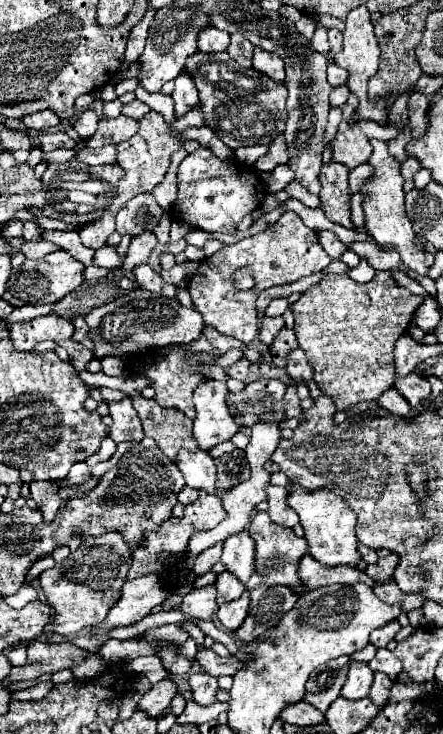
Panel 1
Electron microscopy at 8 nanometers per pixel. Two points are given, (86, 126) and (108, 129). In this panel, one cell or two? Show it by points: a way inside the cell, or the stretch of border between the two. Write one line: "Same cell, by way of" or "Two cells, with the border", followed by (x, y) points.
Two cells, with the border (77, 134), (80, 138), (80, 141), (90, 140), (97, 131), (100, 119)

